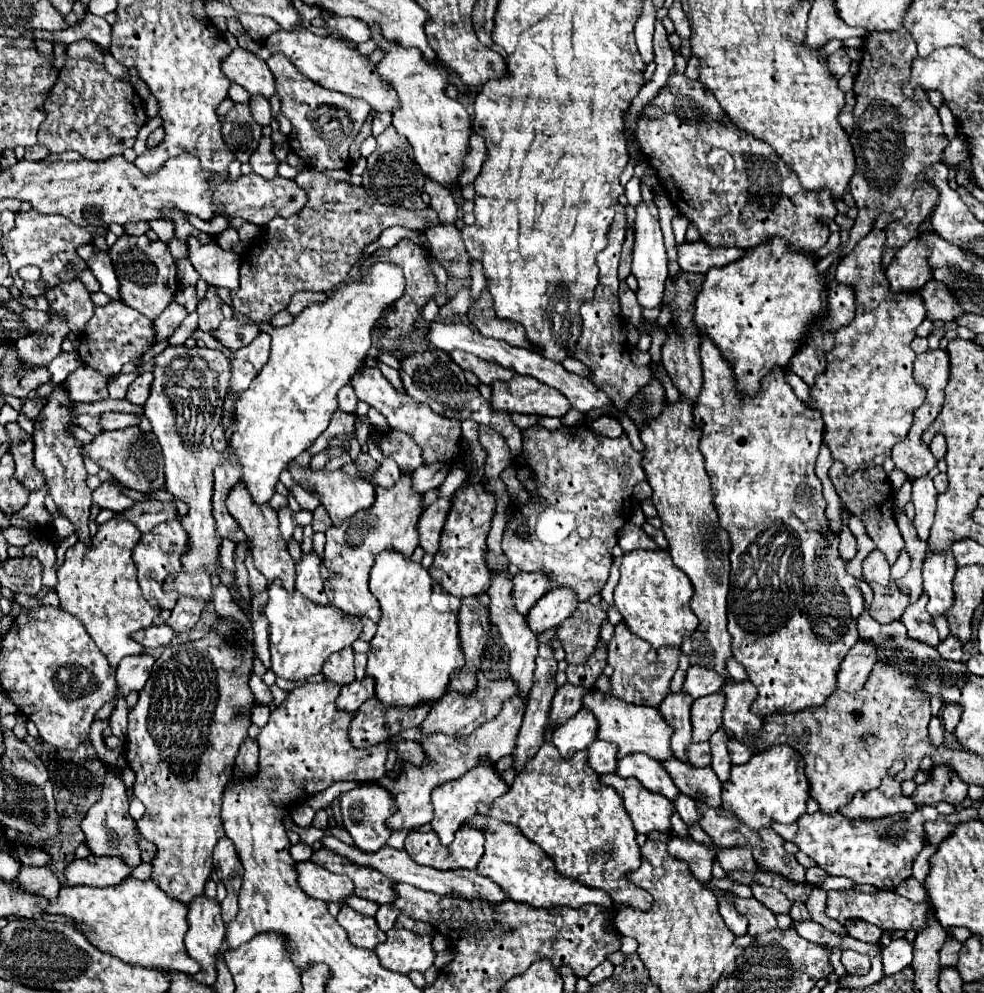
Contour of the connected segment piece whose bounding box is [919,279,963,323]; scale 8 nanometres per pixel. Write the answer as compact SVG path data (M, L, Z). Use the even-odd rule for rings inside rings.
M937 281L925 283L925 287L919 291L925 309L927 309L927 319L937 323L937 321L953 321L963 309L957 309L957 303L953 301L953 295L945 289L945 285L937 285Z

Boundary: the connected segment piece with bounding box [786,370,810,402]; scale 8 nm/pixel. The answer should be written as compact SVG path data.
M790 370L786 371L787 381L791 385L797 397L803 402L809 401L809 386Z

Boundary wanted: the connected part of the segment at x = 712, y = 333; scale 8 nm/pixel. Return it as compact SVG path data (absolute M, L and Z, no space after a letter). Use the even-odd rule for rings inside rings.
M781 237L769 245L757 245L739 261L725 267L713 267L705 273L701 291L695 297L693 323L699 337L707 337L721 351L735 375L735 387L743 397L755 397L759 381L775 367L785 369L789 357L797 351L797 341L805 333L805 321L815 319L821 311L821 291L827 293L829 309L821 315L821 325L837 331L855 317L853 291L831 281L825 285L823 275L815 271L815 255L787 247Z

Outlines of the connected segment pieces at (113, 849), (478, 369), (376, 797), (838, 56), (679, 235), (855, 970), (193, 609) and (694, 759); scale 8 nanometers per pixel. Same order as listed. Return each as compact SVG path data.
M105 765L105 781L101 785L101 799L87 811L83 819L83 833L85 843L93 849L93 855L107 855L107 857L119 857L125 865L137 867L141 863L141 851L137 845L137 825L127 815L127 795L125 795L125 783L123 783L123 769Z
M453 351L453 353L449 353L449 355L451 355L451 359L453 359L461 369L467 369L467 371L475 373L475 375L479 377L479 381L483 381L483 383L487 383L487 385L489 385L493 379L503 379L503 373L507 373L507 379L509 379L511 373L513 373L513 371L509 371L509 369L503 369L503 367L497 365L497 363L483 361L483 359L475 357L475 355L469 355L469 353L465 353L465 351Z
M363 783L347 793L341 795L341 813L343 813L343 825L351 833L355 847L359 847L365 853L375 853L381 847L385 847L389 839L389 829L385 829L385 821L395 813L395 801L389 797L389 791L379 785Z
M839 49L827 57L827 67L835 79L841 79L849 71L849 63L851 63L851 59L847 57L847 53L843 49Z
M677 215L677 217L673 219L673 233L675 233L675 241L677 241L677 245L679 245L679 243L683 245L687 225L689 225L689 221L687 221L683 215Z
M843 949L841 963L843 963L843 967L847 969L849 975L867 975L869 969L871 969L869 957L861 955L861 953L853 951L853 949Z
M179 597L167 623L173 627L175 633L189 633L195 627L195 623L199 621L203 607L205 607L203 601L197 601L193 597Z
M693 743L689 747L689 761L695 767L707 767L711 765L711 753L709 753L709 743Z

